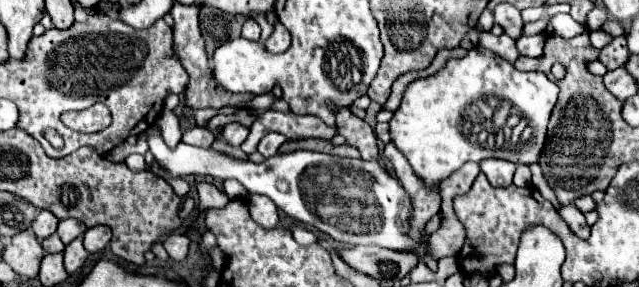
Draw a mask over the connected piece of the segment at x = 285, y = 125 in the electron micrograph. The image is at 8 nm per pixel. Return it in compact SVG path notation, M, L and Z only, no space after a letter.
M268 110L261 115L257 115L255 123L251 125L249 137L243 141L241 149L251 155L257 151L259 141L263 135L275 131L284 135L289 141L301 141L301 139L333 139L337 135L337 127L325 125L319 117L301 117L293 113Z

